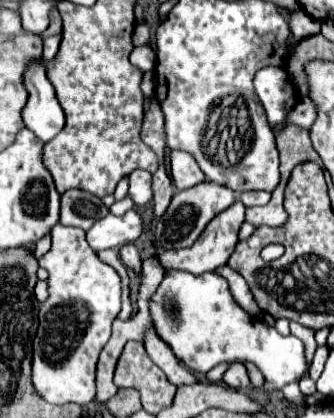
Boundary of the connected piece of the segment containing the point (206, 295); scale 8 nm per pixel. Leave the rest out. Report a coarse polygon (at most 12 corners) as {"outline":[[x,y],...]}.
{"outline":[[166,271],[158,337],[194,373],[254,363],[264,393],[306,373],[304,343],[248,315],[218,273]]}

